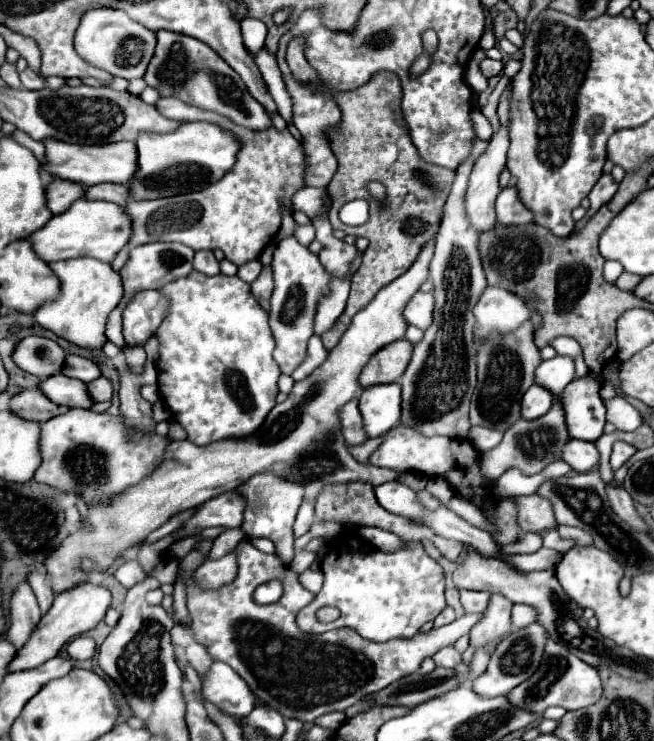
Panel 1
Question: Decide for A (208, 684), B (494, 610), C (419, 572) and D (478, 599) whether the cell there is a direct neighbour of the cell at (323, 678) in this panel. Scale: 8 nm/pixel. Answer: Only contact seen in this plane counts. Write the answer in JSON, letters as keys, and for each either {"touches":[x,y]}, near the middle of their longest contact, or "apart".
{"A":{"touches":[238,674]},"B":{"touches":[476,624]},"C":{"touches":[344,627]},"D":{"touches":[473,612]}}

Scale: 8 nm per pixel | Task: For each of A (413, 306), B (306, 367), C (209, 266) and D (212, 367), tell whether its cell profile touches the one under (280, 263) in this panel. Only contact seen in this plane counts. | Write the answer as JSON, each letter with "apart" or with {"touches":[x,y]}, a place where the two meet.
{"A":"apart","B":{"touches":[305,358]},"C":"apart","D":{"touches":[274,344]}}

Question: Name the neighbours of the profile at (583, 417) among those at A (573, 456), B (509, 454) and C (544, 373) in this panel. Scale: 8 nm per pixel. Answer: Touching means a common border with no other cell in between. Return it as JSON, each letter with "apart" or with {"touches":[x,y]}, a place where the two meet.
{"A":{"touches":[583,440]},"B":{"touches":[565,417]},"C":{"touches":[566,386]}}

